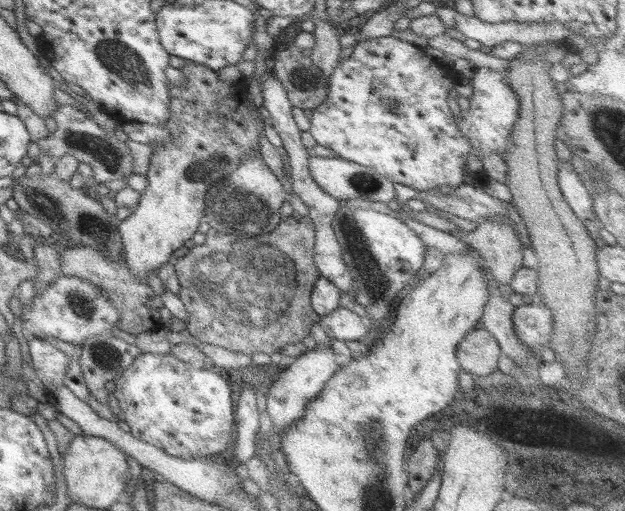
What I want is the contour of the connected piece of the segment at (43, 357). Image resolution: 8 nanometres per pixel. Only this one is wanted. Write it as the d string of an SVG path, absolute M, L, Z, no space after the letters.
M40 338L28 341L28 350L30 366L43 384L46 394L63 385L62 378L67 368L67 356Z

